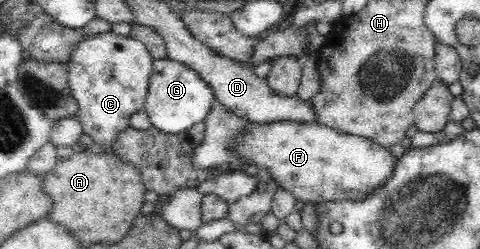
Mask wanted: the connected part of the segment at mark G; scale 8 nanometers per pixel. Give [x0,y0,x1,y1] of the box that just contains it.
[142,59,214,134]

